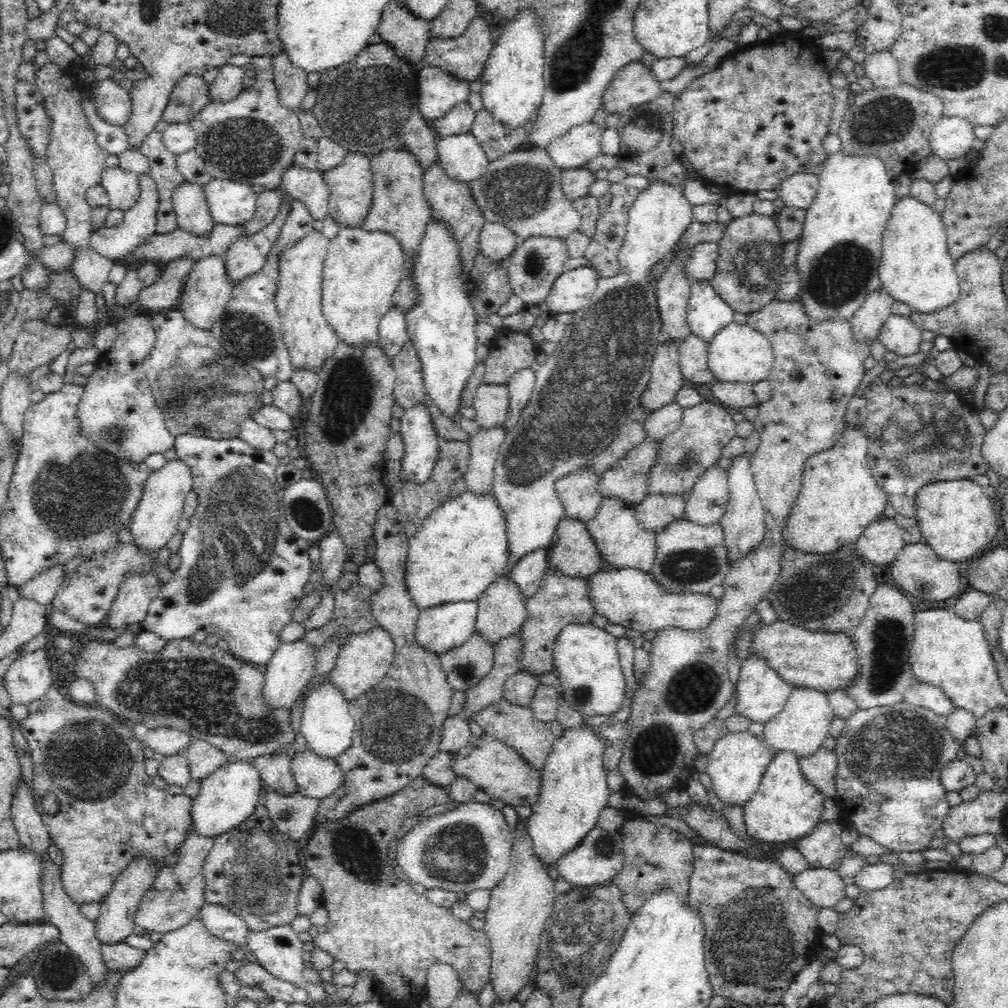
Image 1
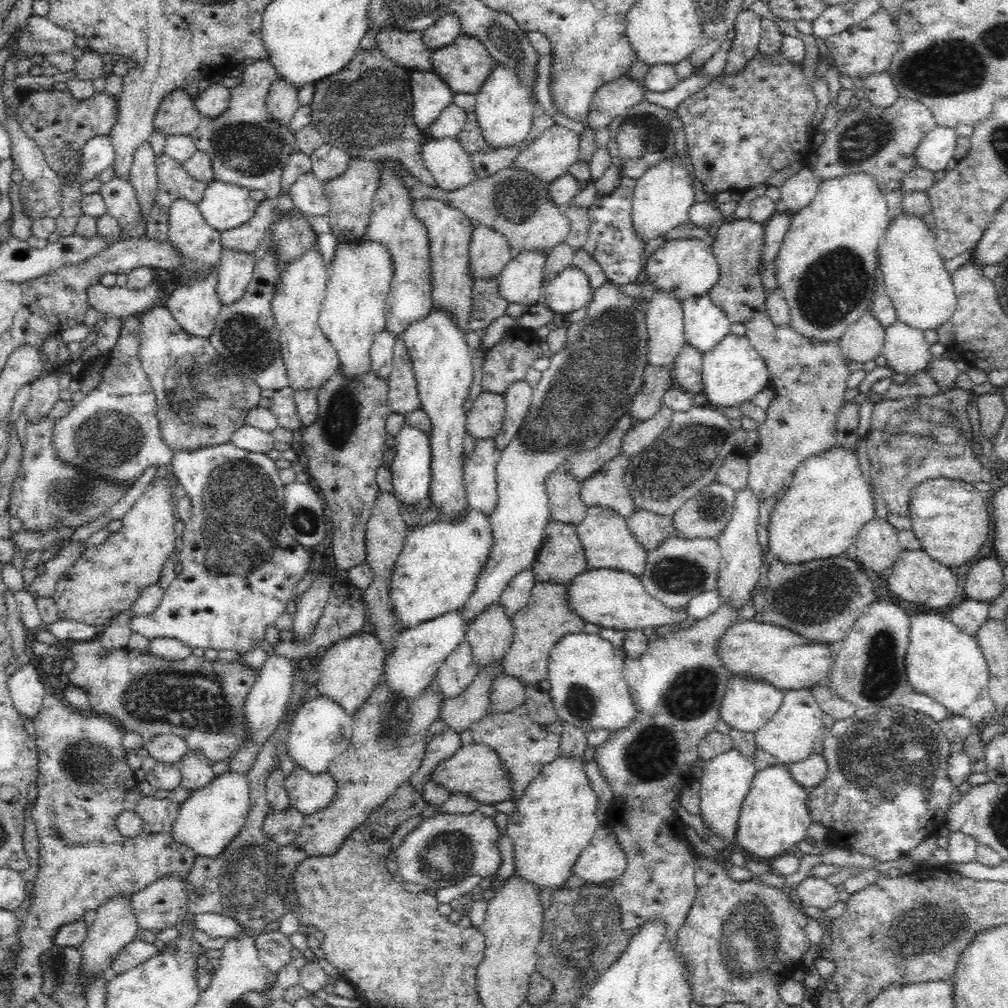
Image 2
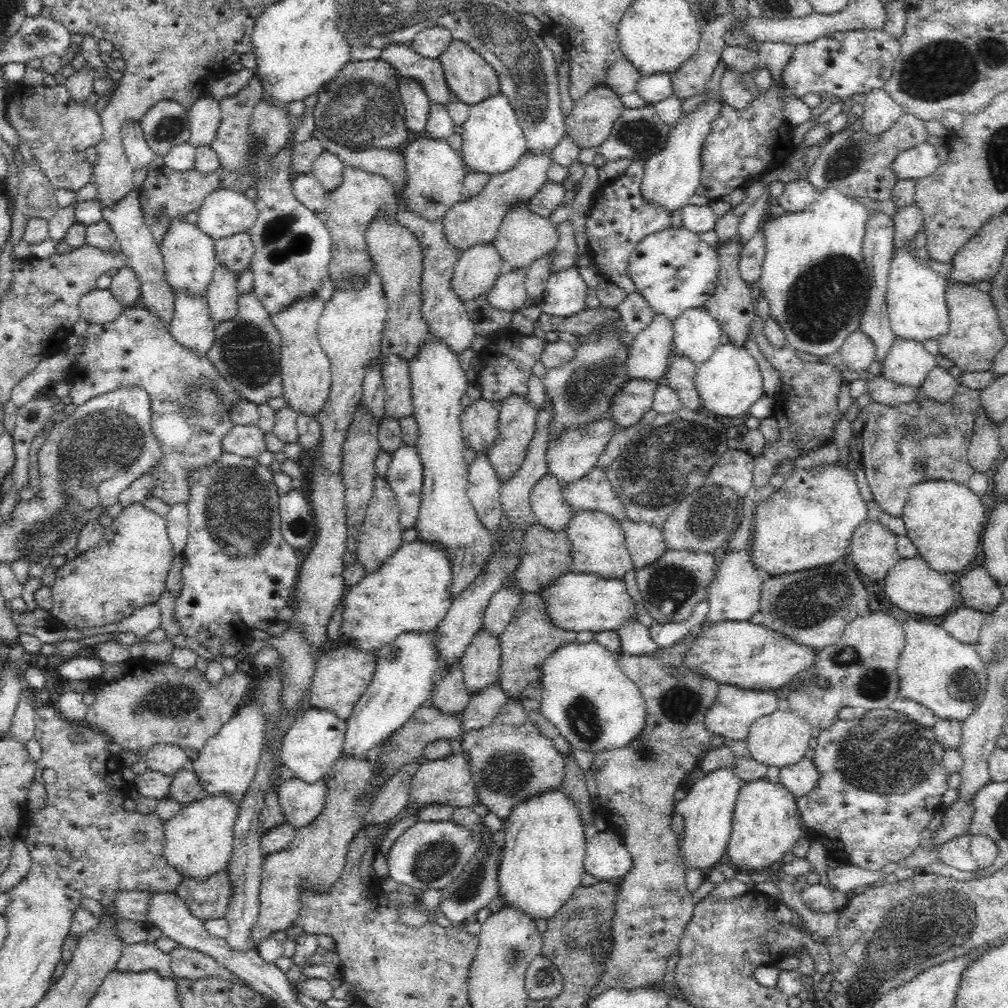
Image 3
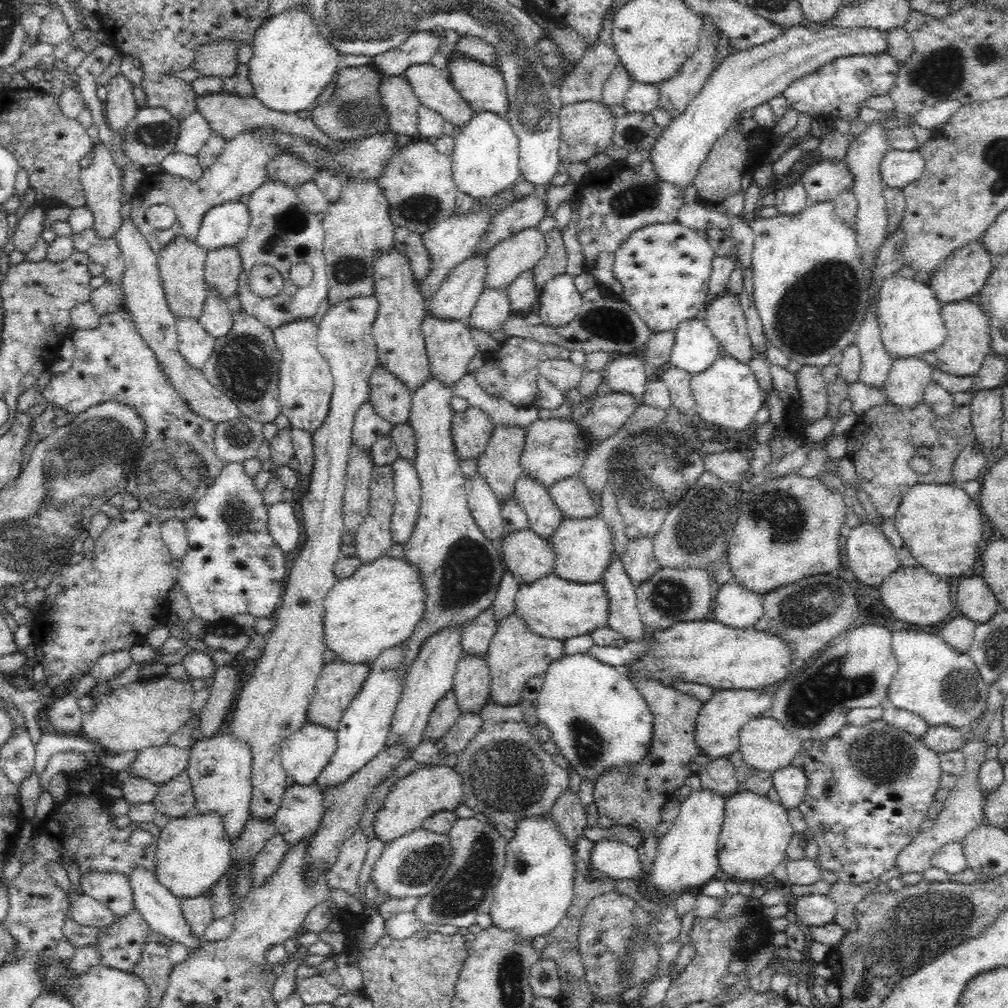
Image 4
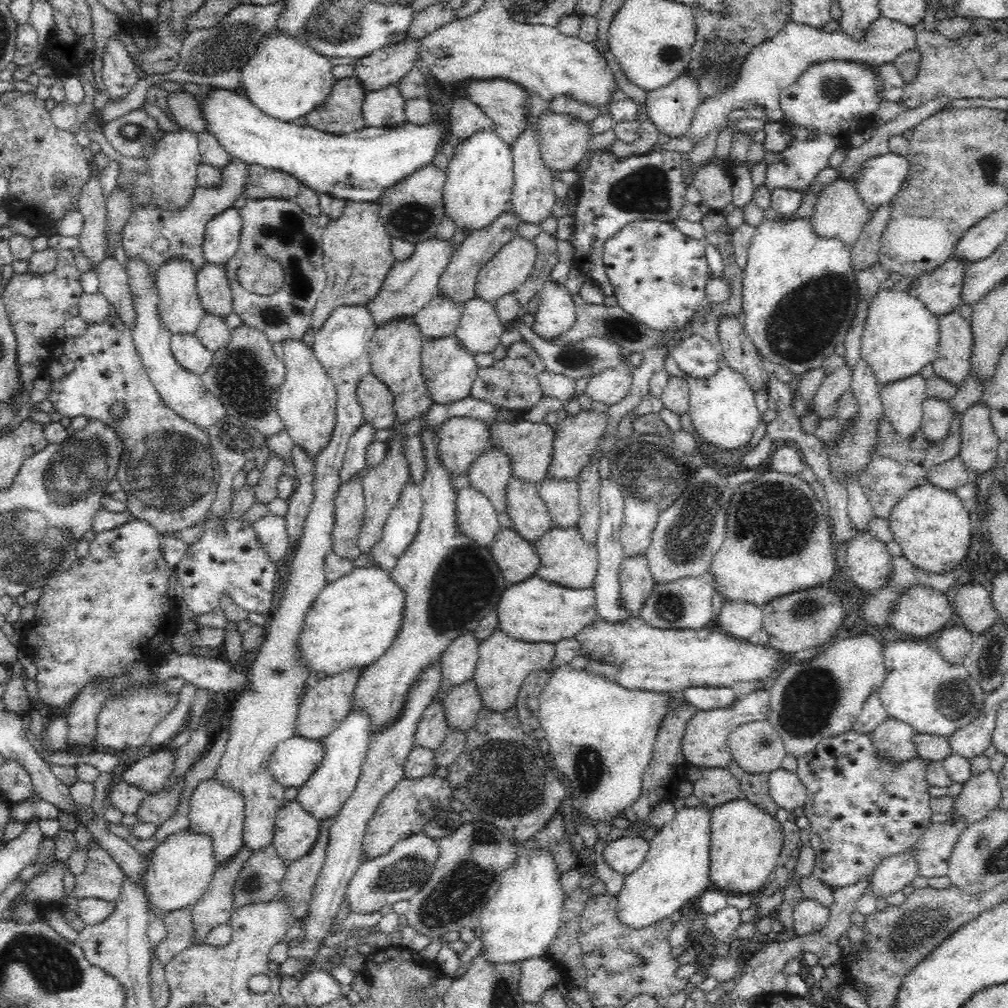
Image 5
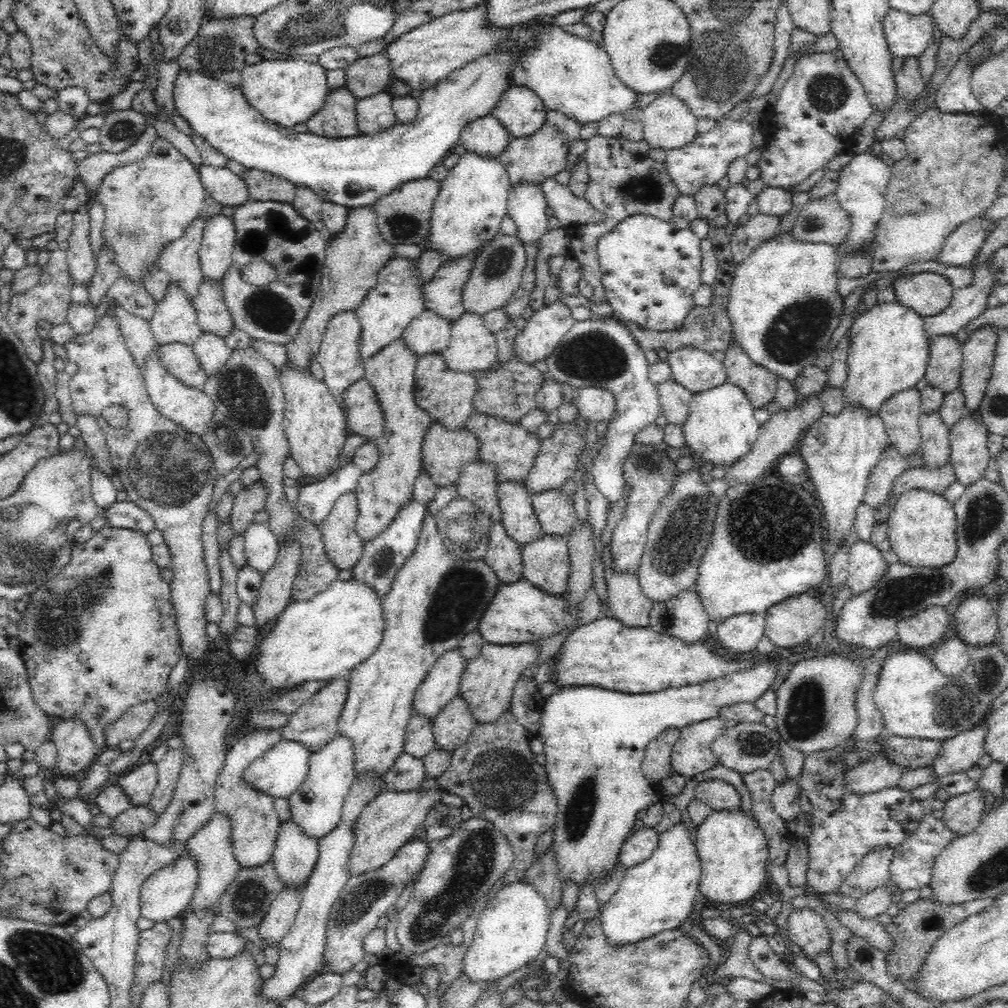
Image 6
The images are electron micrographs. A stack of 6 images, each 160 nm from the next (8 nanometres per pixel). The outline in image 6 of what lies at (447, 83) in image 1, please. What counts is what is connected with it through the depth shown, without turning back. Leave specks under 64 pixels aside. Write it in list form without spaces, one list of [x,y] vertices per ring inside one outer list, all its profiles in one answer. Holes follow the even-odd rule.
[[[384,90],[370,97],[357,99],[355,109],[358,132],[380,132],[398,123],[392,108],[394,98]]]

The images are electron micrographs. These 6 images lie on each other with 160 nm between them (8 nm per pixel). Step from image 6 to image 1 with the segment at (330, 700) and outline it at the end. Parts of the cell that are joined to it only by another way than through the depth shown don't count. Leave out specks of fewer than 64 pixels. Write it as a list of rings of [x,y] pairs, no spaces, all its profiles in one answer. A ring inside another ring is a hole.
[[[376,625],[370,630],[352,634],[343,644],[339,655],[335,658],[335,668],[329,672],[329,682],[342,693],[346,701],[354,701],[376,683],[383,680],[395,657],[395,642],[391,634]]]

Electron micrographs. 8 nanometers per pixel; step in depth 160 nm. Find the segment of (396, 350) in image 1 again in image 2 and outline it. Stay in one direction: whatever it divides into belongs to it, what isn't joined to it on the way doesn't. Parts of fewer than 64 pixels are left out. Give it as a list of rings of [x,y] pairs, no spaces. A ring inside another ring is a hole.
[[[385,326],[376,334],[370,350],[371,371],[380,378],[389,378],[393,369],[394,346],[400,339],[400,335],[394,335]]]

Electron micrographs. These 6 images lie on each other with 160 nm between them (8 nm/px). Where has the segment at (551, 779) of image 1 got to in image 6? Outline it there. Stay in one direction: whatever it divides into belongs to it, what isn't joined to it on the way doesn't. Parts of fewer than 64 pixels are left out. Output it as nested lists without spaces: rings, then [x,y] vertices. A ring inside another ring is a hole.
[[[525,878],[504,884],[478,914],[475,935],[464,958],[463,974],[472,982],[490,982],[508,976],[531,962],[546,944],[550,926],[547,908],[546,899]]]

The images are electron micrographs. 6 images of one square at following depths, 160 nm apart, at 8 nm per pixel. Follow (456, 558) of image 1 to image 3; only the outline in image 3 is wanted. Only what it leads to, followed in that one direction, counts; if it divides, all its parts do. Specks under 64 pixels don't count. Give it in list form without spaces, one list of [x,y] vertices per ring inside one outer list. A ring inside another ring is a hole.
[[[416,538],[404,541],[400,548],[389,556],[379,571],[366,573],[359,583],[351,585],[344,598],[344,612],[341,621],[341,636],[346,644],[360,650],[377,651],[406,632],[428,632],[435,630],[452,604],[453,558],[447,548],[439,542],[428,542]]]

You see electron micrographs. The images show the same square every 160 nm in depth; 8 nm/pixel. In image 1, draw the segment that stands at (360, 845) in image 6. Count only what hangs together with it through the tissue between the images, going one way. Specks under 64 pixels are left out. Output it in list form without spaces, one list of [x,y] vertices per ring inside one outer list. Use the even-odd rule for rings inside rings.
[[[489,734],[473,736],[464,748],[455,753],[452,768],[456,776],[465,776],[486,794],[505,804],[532,806],[540,798],[543,785],[541,769],[532,768],[518,751]]]

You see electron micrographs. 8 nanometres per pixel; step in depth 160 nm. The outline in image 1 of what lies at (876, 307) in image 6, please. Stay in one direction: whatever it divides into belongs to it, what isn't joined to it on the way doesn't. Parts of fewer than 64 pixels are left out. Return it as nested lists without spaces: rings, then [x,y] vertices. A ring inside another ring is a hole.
[[[910,194],[897,200],[884,230],[879,278],[881,288],[897,301],[909,304],[916,312],[930,314],[956,302],[961,293],[960,280],[956,275],[954,258],[949,253],[942,214],[938,214],[933,207],[928,207],[928,204],[918,201]]]

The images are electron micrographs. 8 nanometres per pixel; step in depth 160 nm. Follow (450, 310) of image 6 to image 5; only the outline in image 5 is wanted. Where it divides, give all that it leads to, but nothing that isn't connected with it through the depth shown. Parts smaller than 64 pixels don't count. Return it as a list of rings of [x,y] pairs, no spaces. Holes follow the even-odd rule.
[[[506,210],[484,229],[477,229],[466,236],[457,247],[454,256],[450,257],[450,264],[446,272],[440,276],[440,291],[449,296],[454,302],[466,302],[476,294],[476,280],[480,270],[498,253],[504,245],[512,241],[519,234],[519,225],[524,223],[514,211]]]

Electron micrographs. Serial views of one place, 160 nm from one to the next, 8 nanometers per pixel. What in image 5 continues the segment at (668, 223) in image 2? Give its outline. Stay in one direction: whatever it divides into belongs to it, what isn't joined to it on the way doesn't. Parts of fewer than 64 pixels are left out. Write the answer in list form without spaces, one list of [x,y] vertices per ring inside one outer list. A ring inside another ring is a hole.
[[[880,16],[864,30],[864,36],[860,40],[854,40],[840,28],[834,31],[824,31],[823,28],[790,20],[776,36],[756,44],[744,56],[744,60],[740,64],[740,72],[732,84],[722,86],[716,94],[701,100],[680,138],[687,138],[694,146],[714,133],[717,136],[726,128],[729,114],[733,110],[750,105],[762,106],[771,121],[781,120],[783,114],[779,103],[781,90],[792,86],[811,64],[827,60],[847,60],[881,66],[888,62],[892,63],[898,54],[902,54],[904,50],[914,50],[915,46],[914,26],[894,22]]]

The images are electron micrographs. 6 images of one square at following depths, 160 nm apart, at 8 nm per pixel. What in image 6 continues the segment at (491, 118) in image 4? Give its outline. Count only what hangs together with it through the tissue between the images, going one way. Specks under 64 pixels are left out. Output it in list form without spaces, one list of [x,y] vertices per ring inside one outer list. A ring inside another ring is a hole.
[[[466,150],[440,183],[440,192],[432,210],[432,228],[427,238],[430,249],[440,251],[444,261],[451,262],[480,250],[500,233],[501,222],[508,216],[511,182],[498,154],[480,156]]]

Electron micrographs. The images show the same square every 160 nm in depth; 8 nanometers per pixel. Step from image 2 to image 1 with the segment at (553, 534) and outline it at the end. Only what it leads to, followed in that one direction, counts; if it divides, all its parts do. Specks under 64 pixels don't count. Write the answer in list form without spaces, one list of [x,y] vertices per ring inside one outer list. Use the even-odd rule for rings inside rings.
[[[565,516],[549,546],[548,566],[572,578],[587,578],[607,568],[585,522]]]

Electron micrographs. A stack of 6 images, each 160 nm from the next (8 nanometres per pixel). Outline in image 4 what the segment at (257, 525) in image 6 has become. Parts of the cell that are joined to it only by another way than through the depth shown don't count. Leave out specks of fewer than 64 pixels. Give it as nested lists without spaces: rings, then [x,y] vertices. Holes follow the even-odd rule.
[[[282,500],[268,507],[268,526],[272,538],[284,552],[298,548],[303,529],[294,513],[292,501]]]

